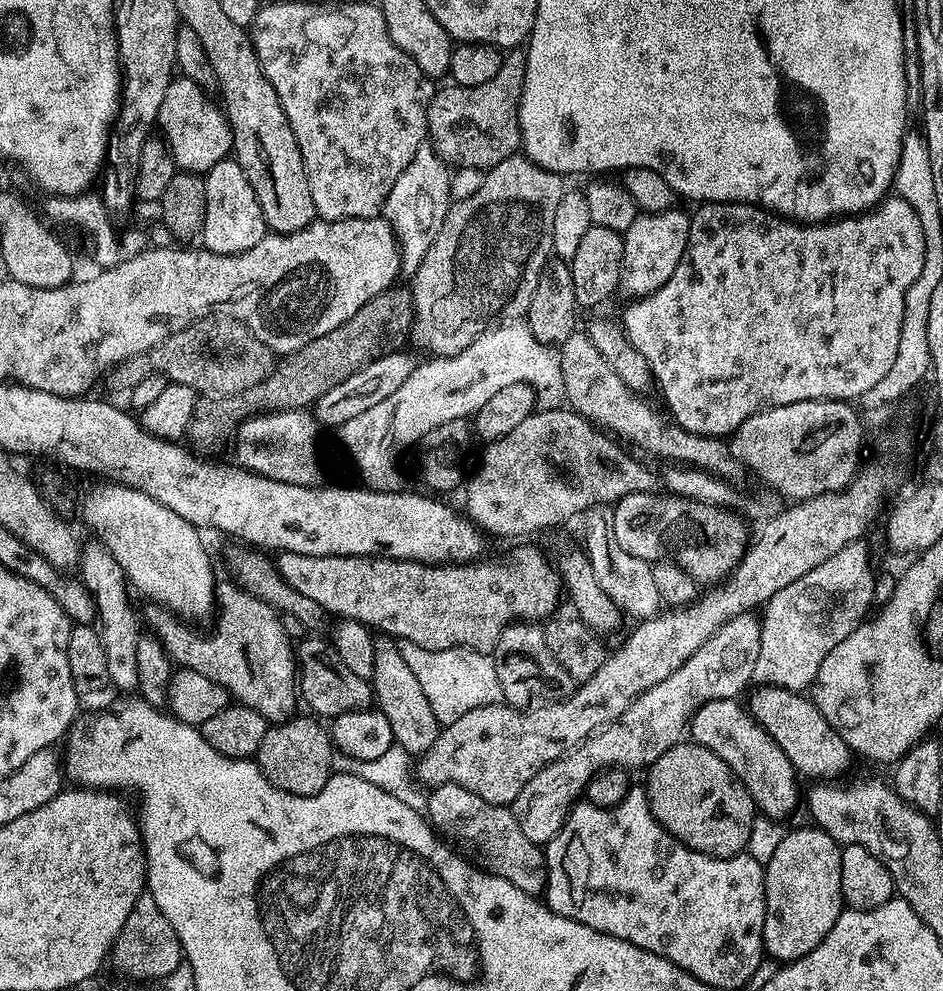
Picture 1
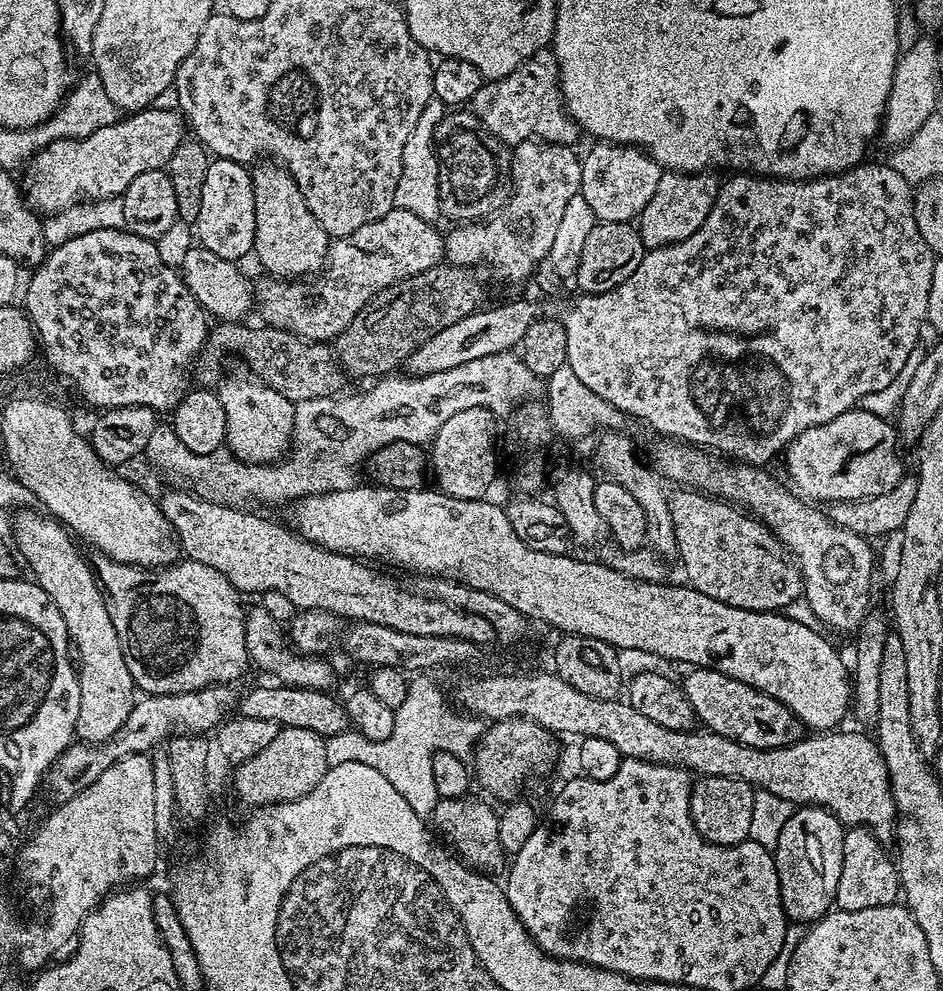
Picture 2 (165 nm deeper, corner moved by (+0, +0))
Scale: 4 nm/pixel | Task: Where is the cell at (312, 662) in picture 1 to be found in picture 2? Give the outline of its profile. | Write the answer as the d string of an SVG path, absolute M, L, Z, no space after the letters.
M249 607L244 618L244 625L246 626L246 646L251 663L255 667L257 664L262 671L269 672L273 676L271 677L273 681L289 684L295 688L313 688L319 692L335 689L336 672L332 669L328 658L320 654L295 651L286 635L285 625L272 618L263 607Z

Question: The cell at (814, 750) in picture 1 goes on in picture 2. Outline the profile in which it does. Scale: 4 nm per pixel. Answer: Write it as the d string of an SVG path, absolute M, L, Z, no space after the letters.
M693 667L682 687L699 723L707 731L734 738L739 744L751 748L785 748L805 735L805 725L782 702L770 698L765 692L738 682L713 668Z

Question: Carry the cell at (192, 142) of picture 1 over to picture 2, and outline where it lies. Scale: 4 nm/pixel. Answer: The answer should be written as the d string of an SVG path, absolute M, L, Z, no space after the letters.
M153 106L125 115L115 124L102 126L81 140L60 140L50 142L27 161L22 192L29 208L40 214L55 214L64 208L82 201L99 202L123 196L125 190L138 174L155 168L163 169L170 162L174 150L186 138L186 121L176 108Z

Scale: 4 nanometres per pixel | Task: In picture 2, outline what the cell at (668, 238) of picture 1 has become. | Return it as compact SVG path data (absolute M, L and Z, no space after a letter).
M705 170L695 174L665 171L661 175L654 189L654 198L646 202L638 217L638 231L645 249L665 248L667 244L676 244L679 240L690 238L690 234L699 230L720 193L721 177L712 174Z

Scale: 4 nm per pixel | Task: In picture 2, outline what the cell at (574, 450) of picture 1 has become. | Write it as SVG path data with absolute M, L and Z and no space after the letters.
M676 490L676 493L673 491L669 495L668 505L674 518L678 560L684 563L684 572L688 575L687 583L691 587L718 602L749 608L751 612L784 610L801 599L804 578L800 574L797 557L759 520L745 514L739 507L699 490Z

